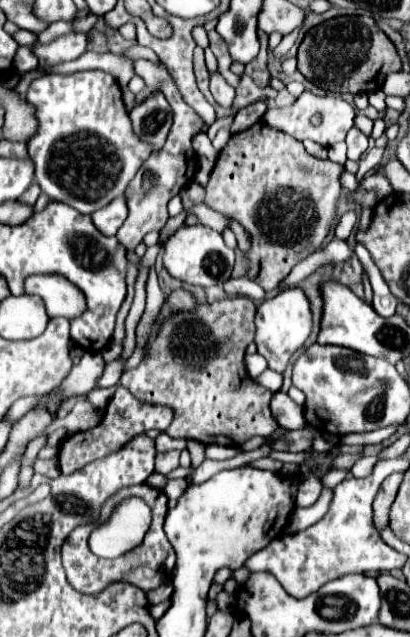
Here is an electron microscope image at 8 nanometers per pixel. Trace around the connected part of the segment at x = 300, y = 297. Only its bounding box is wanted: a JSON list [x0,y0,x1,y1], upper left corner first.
[255,287,313,373]

